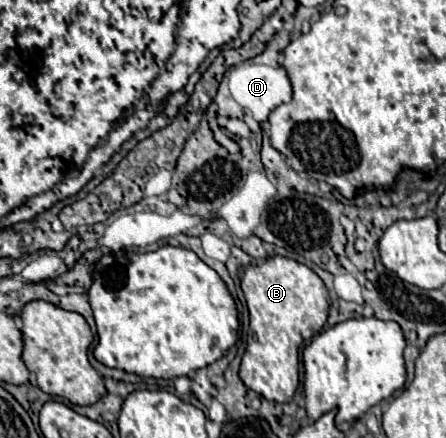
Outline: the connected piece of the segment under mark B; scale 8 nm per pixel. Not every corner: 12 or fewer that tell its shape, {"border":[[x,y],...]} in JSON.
{"border":[[274,256],[244,270],[240,378],[286,404],[298,350],[326,324],[328,290]]}

